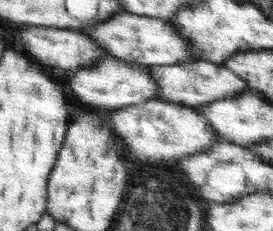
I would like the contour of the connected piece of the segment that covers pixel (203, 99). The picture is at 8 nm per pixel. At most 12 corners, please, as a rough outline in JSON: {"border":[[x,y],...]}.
{"border":[[197,59],[150,66],[159,99],[192,108],[249,89],[231,68]]}

